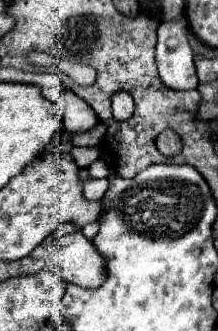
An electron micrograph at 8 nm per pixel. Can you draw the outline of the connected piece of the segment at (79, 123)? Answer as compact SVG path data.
M66 92L66 120L64 120L64 128L68 132L80 132L80 130L88 130L98 122L94 110L82 100L78 98L74 92Z

